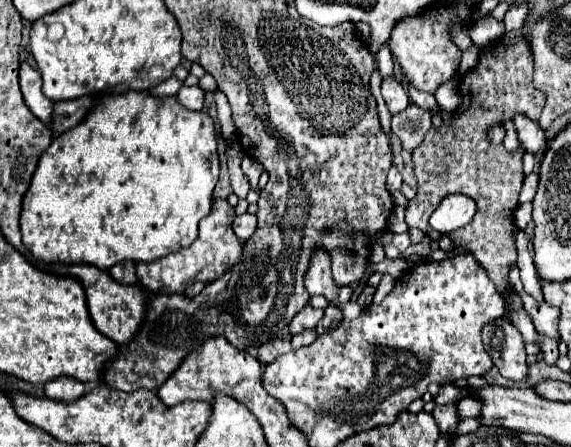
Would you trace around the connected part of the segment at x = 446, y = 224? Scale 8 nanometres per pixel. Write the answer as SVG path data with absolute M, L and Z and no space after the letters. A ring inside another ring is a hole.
M462 193L446 195L442 199L440 207L432 213L430 227L436 229L438 233L452 233L452 231L468 225L474 219L476 211L478 211L478 207L472 197L462 195Z

